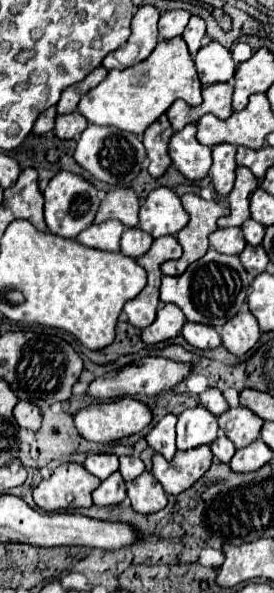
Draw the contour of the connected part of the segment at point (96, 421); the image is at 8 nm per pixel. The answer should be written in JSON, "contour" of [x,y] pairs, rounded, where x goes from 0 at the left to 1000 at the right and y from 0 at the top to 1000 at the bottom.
{"contour":[[[445,669],[394,680],[343,680],[336,686],[277,696],[270,710],[307,740],[409,747],[540,720],[555,710],[555,693],[518,676]]]}

